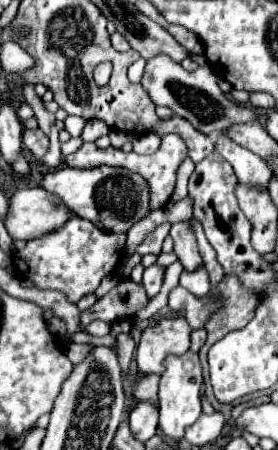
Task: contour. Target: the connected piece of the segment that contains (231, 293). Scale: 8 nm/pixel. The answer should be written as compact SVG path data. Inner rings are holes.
M227 275L225 281L221 281L221 289L219 291L223 293L225 309L221 309L221 313L217 313L217 317L211 317L205 323L207 343L199 351L199 359L201 359L201 367L203 367L203 379L205 379L205 395L211 401L213 407L217 403L217 397L213 395L213 389L209 385L207 351L209 351L209 347L215 341L219 341L221 337L225 337L227 333L245 327L253 319L257 307L261 305L261 293L259 293L259 289L245 287L235 275Z

